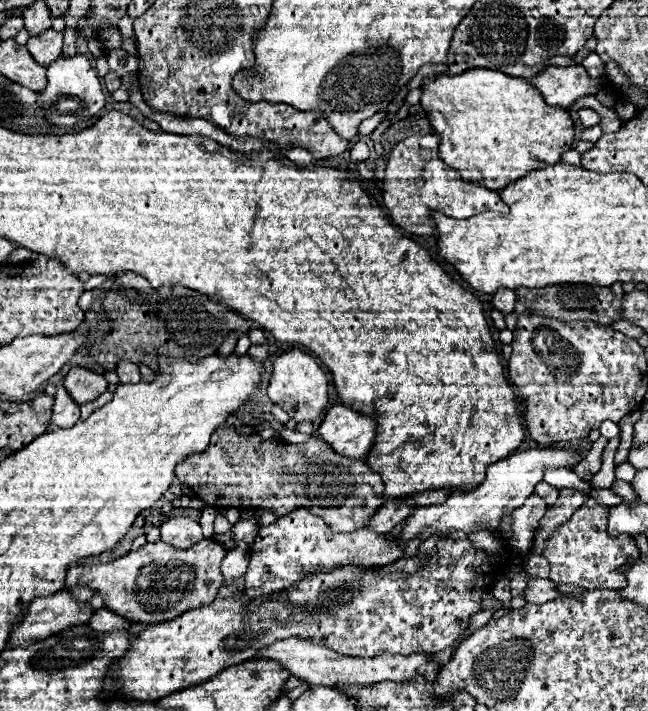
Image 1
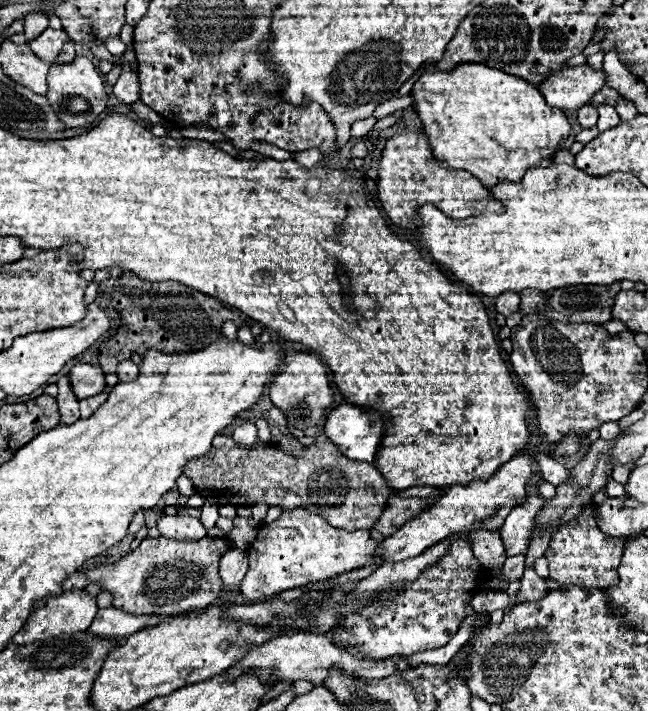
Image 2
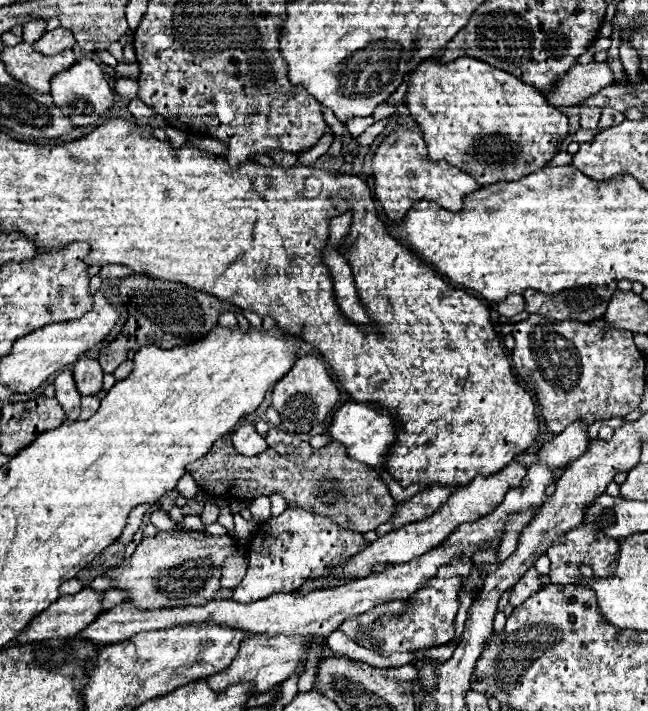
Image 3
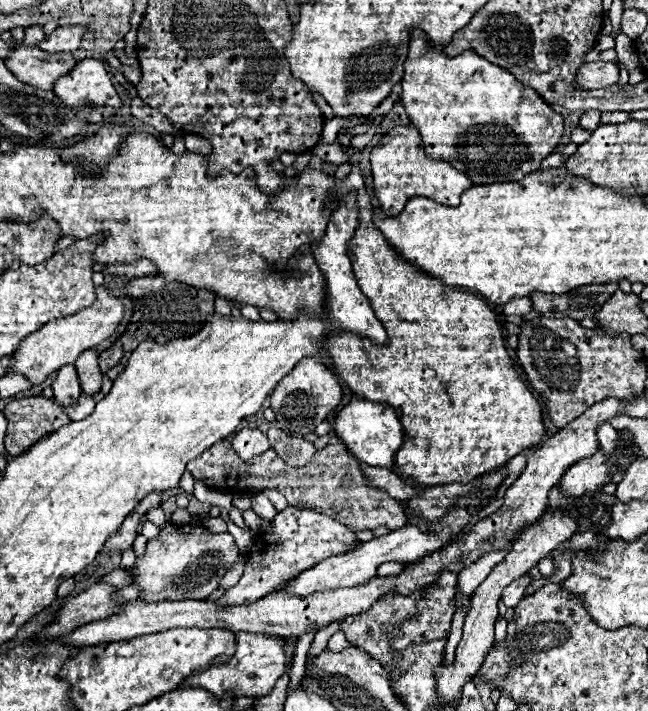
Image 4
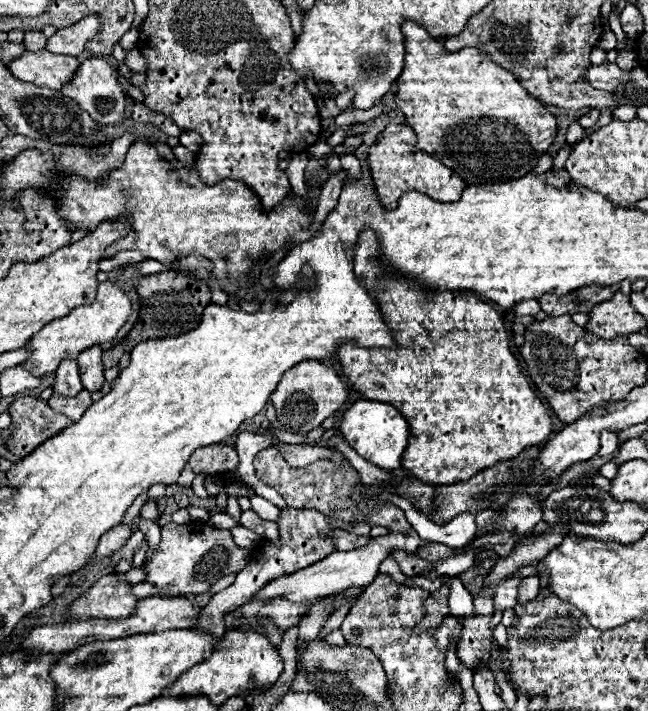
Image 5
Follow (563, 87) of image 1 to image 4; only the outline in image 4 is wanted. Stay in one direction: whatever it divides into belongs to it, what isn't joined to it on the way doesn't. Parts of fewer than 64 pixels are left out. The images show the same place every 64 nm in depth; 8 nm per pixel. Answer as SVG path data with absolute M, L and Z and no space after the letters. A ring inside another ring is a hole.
M584 62L576 70L576 88L600 90L618 82L618 68L614 62Z

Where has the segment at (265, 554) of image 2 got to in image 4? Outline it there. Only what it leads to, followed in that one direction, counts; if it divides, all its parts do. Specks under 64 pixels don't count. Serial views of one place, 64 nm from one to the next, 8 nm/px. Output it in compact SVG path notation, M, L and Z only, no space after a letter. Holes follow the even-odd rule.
M288 506L286 510L278 512L272 520L272 528L268 532L258 534L254 540L254 546L248 550L248 562L244 576L240 582L226 590L226 594L218 600L218 604L252 604L260 600L260 596L268 596L270 592L276 592L276 588L284 588L288 580L300 576L300 572L306 572L308 568L314 568L320 564L320 560L326 560L328 556L338 556L344 552L352 552L356 546L356 534L348 530L344 524L336 522L330 516L302 510L296 506Z

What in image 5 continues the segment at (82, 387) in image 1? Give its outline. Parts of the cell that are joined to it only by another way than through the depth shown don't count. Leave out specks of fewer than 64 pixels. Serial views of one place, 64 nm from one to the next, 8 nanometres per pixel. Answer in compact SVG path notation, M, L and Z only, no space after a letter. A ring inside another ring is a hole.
M92 346L92 348L84 350L76 360L84 390L88 390L88 392L96 392L104 384L104 368L102 368L100 354L102 354L102 348Z

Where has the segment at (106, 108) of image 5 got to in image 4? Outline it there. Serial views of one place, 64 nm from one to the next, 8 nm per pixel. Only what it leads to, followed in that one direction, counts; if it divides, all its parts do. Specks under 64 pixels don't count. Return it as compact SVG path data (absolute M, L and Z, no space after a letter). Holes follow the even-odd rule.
M96 58L80 60L76 64L76 68L72 68L72 72L68 72L68 76L62 76L60 80L56 80L52 92L60 98L60 102L64 106L76 108L78 120L84 120L84 122L90 122L90 124L104 122L108 116L114 114L114 108L118 108L122 104L112 80L106 72L104 62L96 60Z

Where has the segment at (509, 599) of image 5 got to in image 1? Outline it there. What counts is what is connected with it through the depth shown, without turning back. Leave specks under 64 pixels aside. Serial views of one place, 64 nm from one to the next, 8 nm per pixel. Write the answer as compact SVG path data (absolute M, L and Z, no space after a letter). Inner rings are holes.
M532 578L526 592L524 592L524 598L530 602L530 604L544 604L548 600L556 600L564 596L562 592L558 592L552 584L552 580L548 578Z

